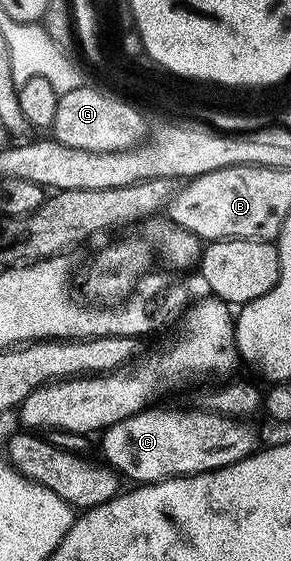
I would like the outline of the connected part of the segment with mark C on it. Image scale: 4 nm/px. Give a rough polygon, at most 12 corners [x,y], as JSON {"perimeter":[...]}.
{"perimeter":[[147,407],[100,434],[130,483],[211,473],[250,456],[246,419]]}

